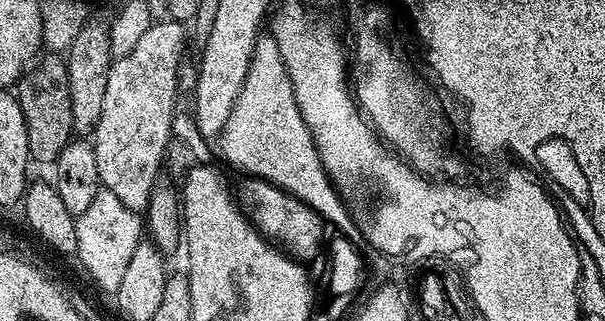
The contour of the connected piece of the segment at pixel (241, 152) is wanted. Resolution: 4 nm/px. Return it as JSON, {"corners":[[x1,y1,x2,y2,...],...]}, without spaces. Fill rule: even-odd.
{"corners":[[262,34,253,46,247,77,239,89,231,117,225,119,223,129,215,140,215,146,231,166,243,171,241,173,273,183,317,211,326,224,334,223,342,236,349,240,356,238,351,230,351,217,345,216,342,210,340,193,321,164,317,152,318,140,311,137,303,113,299,113,283,53,279,53,279,45,272,34]]}

